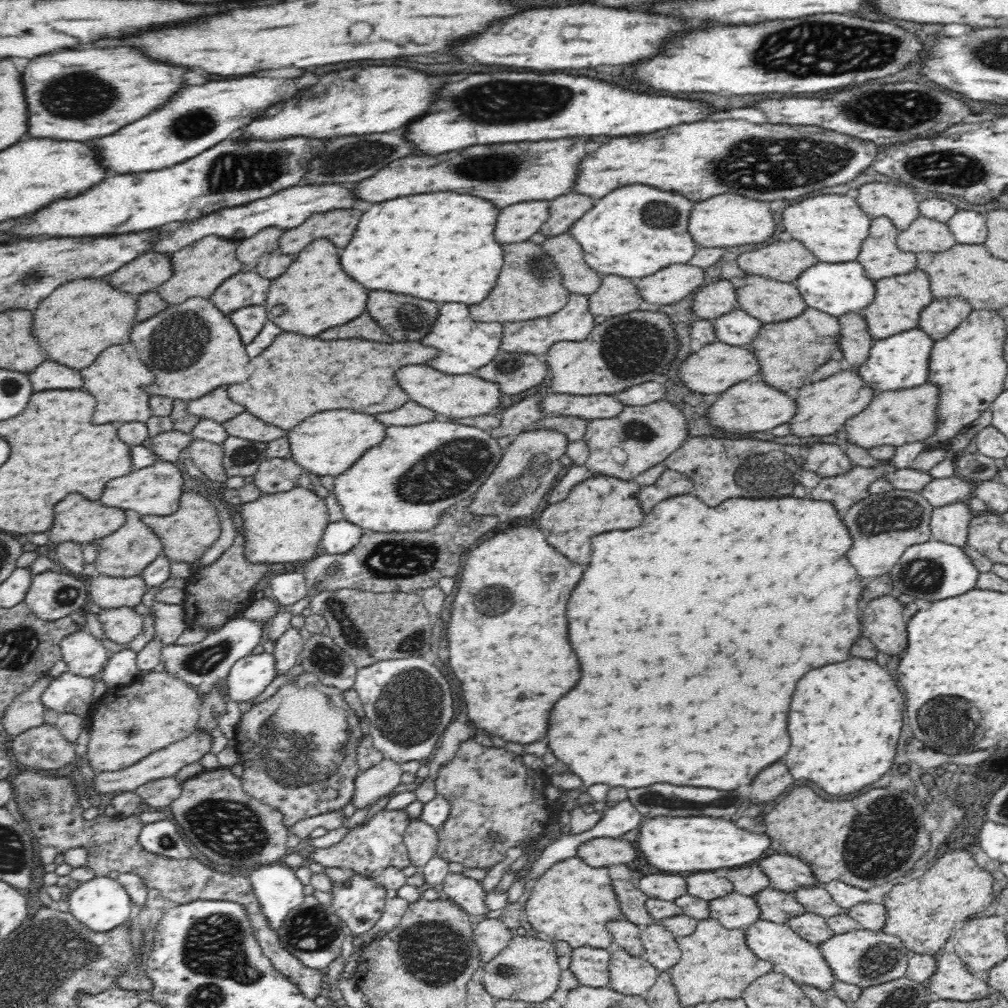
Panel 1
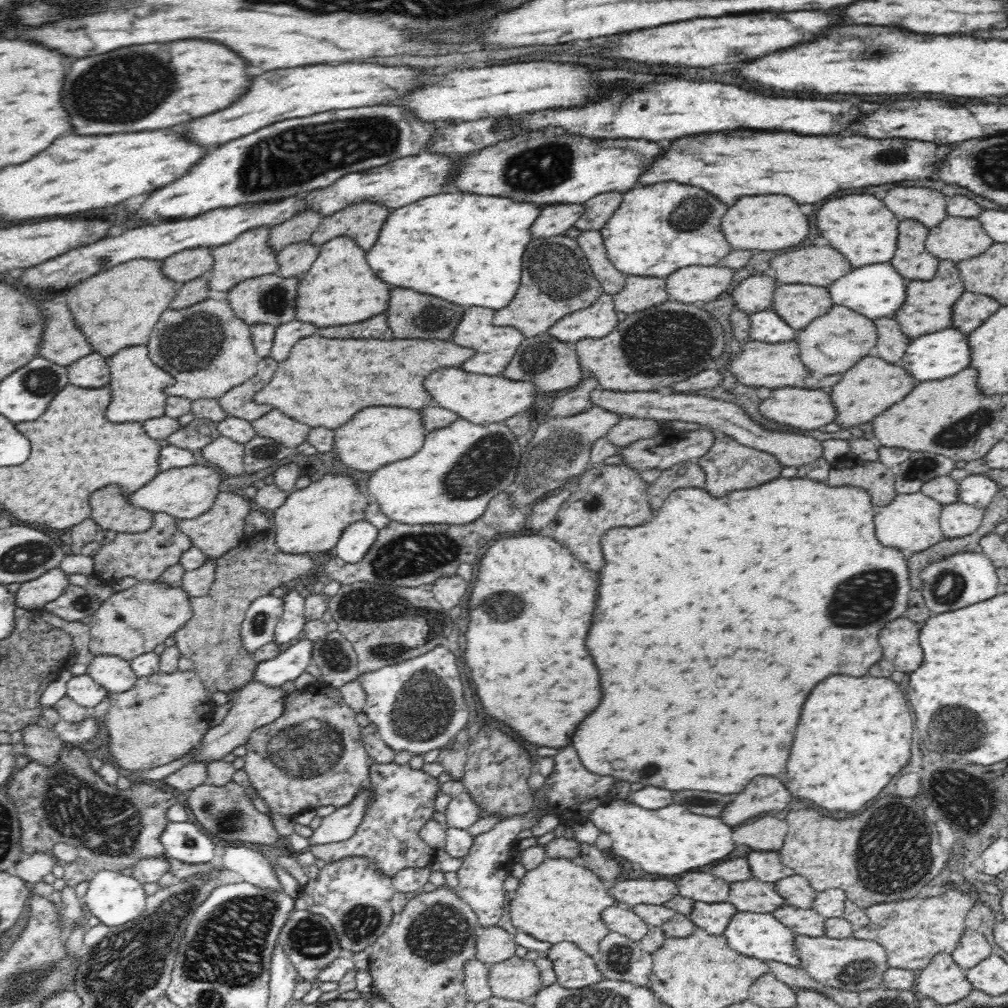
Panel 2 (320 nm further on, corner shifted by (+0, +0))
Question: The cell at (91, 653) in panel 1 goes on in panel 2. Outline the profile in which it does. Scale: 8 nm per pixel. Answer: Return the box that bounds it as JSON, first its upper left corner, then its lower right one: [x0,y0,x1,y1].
[88,656,139,694]

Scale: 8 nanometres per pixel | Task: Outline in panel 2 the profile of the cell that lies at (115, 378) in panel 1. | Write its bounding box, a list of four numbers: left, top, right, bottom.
[106,346,176,422]

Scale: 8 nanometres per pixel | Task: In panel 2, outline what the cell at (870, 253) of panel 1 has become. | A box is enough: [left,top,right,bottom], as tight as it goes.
[891,220,940,281]

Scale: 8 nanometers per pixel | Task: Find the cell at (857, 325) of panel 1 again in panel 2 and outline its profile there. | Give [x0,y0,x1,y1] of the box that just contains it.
[874,317,911,364]

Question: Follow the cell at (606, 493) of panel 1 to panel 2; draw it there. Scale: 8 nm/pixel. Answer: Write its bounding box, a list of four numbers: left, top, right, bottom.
[540,464,652,572]

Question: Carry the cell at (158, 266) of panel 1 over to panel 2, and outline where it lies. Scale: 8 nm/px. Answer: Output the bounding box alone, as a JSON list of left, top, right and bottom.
[164,247,214,285]

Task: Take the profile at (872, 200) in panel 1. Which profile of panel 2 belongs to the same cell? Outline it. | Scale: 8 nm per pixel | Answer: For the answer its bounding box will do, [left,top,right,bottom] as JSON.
[886,188,948,230]

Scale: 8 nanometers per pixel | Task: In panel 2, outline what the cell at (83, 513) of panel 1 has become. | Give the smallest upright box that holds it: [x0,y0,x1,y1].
[92,486,153,533]

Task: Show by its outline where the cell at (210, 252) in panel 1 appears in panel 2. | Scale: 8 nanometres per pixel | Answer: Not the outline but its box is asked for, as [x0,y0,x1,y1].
[208,226,279,292]

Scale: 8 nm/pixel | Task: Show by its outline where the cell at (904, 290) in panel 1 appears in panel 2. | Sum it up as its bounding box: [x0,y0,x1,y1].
[894,260,966,339]

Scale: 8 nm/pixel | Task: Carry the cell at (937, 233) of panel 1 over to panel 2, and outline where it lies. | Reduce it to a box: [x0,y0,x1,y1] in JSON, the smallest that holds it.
[925,215,994,263]

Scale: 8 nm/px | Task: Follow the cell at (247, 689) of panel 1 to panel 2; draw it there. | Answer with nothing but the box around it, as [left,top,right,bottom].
[253,639,314,687]

